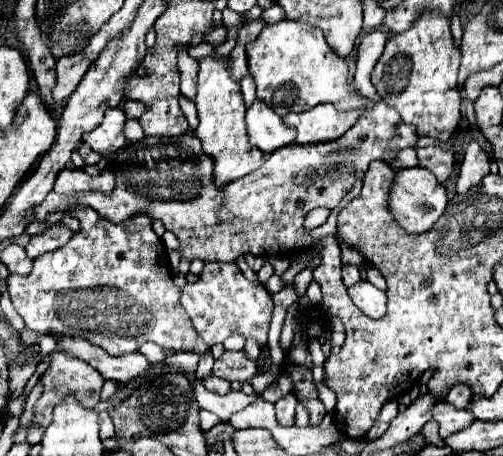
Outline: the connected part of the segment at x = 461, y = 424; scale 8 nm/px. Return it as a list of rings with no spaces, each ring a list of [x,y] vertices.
[[[441,401],[437,405],[437,409],[433,409],[433,417],[441,425],[441,429],[439,429],[441,437],[449,437],[449,433],[457,433],[475,421],[475,417],[469,409],[455,409],[447,401]]]

